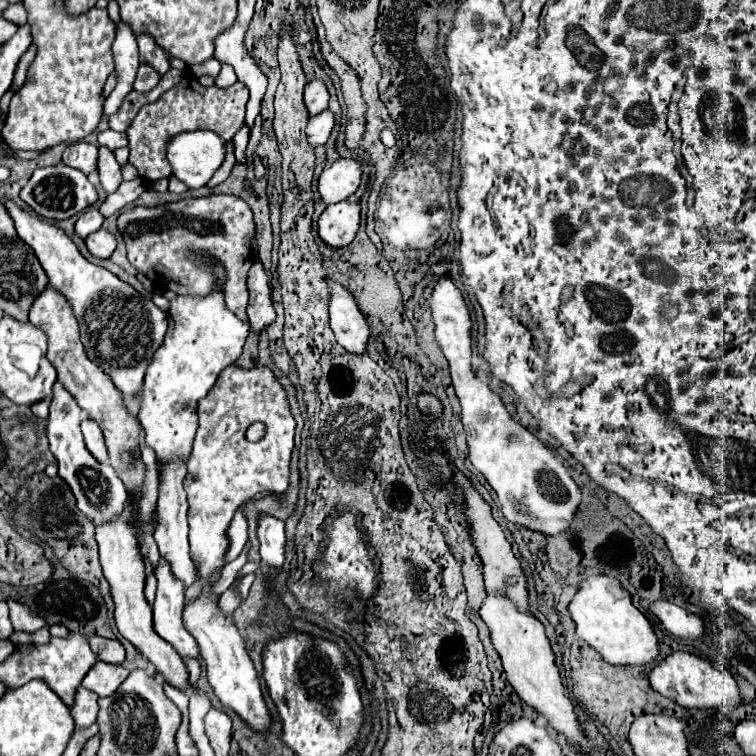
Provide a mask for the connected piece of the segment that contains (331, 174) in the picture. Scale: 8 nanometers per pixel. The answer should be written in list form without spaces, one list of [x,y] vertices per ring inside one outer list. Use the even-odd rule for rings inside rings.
[[[339,158],[327,166],[317,182],[319,194],[325,204],[335,204],[347,200],[361,184],[361,162],[353,158]]]

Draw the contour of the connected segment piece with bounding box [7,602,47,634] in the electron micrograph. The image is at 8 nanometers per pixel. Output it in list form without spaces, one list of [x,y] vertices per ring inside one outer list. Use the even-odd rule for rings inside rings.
[[[7,602],[7,604],[9,604],[9,610],[11,610],[11,624],[13,624],[15,630],[33,634],[33,632],[41,630],[43,626],[47,626],[41,616],[27,610],[23,604],[19,604],[19,602]]]

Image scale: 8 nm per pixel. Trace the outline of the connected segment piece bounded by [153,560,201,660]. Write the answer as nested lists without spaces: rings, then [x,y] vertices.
[[[159,560],[155,568],[155,576],[159,580],[157,586],[157,598],[153,604],[153,622],[155,622],[155,632],[165,638],[177,652],[179,656],[185,658],[195,658],[201,660],[197,640],[187,632],[183,620],[181,620],[181,610],[185,602],[185,592],[181,588],[181,580],[173,580],[173,572],[165,560]]]

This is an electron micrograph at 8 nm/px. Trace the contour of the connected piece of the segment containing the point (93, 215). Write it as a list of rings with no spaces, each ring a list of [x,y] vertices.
[[[87,208],[87,210],[81,214],[81,218],[77,220],[77,224],[75,224],[77,236],[87,238],[91,232],[95,232],[95,230],[101,228],[103,220],[105,220],[105,216],[103,216],[97,208]]]

